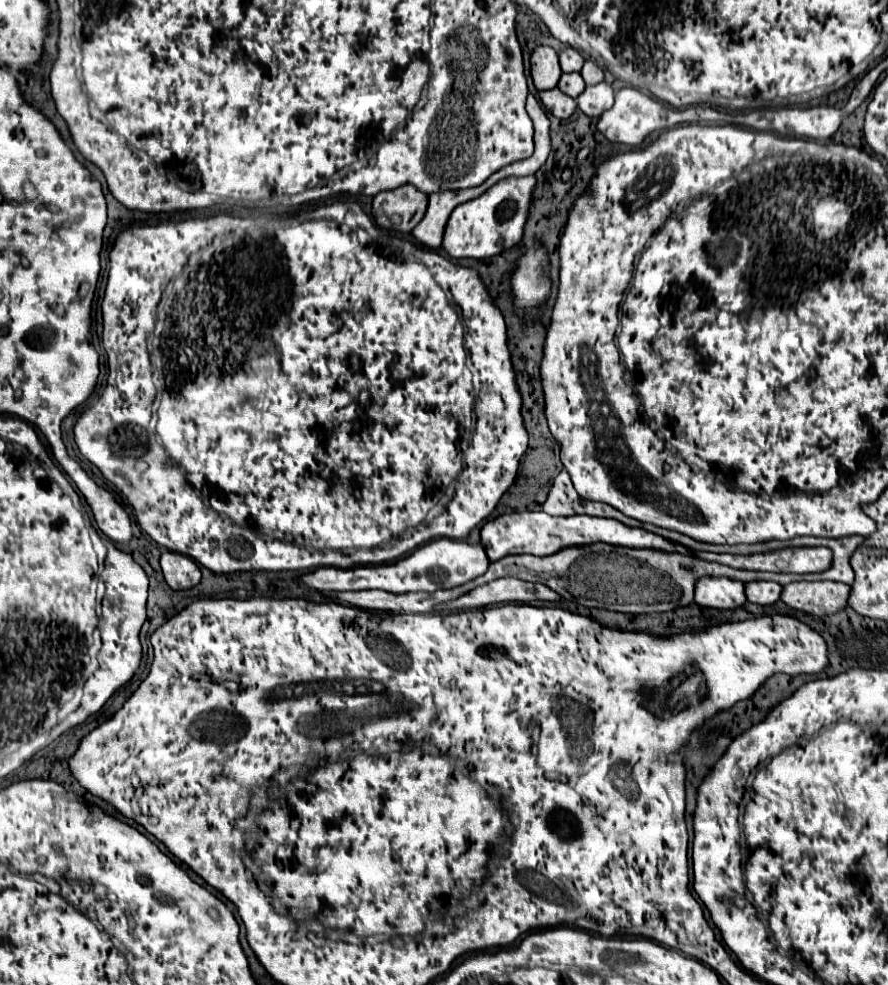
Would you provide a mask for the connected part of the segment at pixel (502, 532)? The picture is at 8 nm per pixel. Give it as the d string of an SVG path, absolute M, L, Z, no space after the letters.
M525 511L525 513L507 513L499 515L493 521L487 521L481 527L481 545L487 551L487 557L491 561L497 561L507 555L517 553L529 553L537 557L553 555L555 551L571 545L587 545L587 543L609 543L609 545L623 545L623 547L651 547L661 551L679 551L683 555L691 555L687 547L675 545L673 541L667 541L651 531L627 527L615 519L603 519L603 517L589 517L589 515L575 515L575 517L553 517L545 511Z

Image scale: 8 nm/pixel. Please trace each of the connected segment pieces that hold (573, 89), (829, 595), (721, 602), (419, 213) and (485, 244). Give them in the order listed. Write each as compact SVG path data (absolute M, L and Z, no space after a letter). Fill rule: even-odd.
M563 73L561 79L559 79L559 83L557 83L557 87L559 87L565 95L569 95L569 97L575 99L575 97L585 89L585 83L583 83L583 79L579 77L579 73Z
M797 581L783 585L781 601L809 615L825 617L847 607L849 585L835 581Z
M703 577L695 581L695 603L715 609L737 609L747 601L741 581L727 577Z
M403 185L391 191L383 191L373 197L371 213L377 227L395 229L399 233L411 233L413 227L423 219L427 209L427 195L417 191L413 185ZM391 215L401 215L401 223L393 225Z
M535 175L507 177L495 183L491 189L487 189L481 197L455 207L455 211L451 211L447 219L441 247L451 257L457 257L457 259L459 257L483 259L483 257L501 253L501 249L509 249L517 245L523 237L523 225L531 205L533 189L535 189ZM497 239L501 239L499 245L497 245Z

